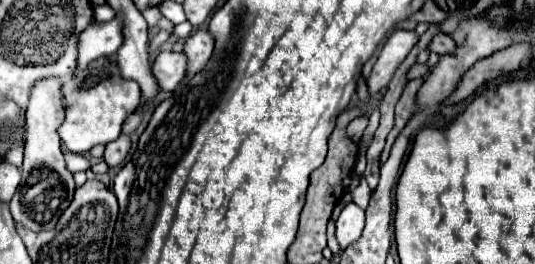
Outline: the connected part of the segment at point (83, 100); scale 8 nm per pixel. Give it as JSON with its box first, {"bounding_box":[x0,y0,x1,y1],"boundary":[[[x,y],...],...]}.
{"bounding_box":[59,57,141,153],"boundary":[[[105,57],[93,61],[79,77],[69,79],[63,89],[67,97],[67,117],[59,127],[59,137],[73,153],[85,153],[97,143],[115,141],[125,117],[131,115],[141,101],[139,83],[121,79],[117,65],[109,63]]]}

